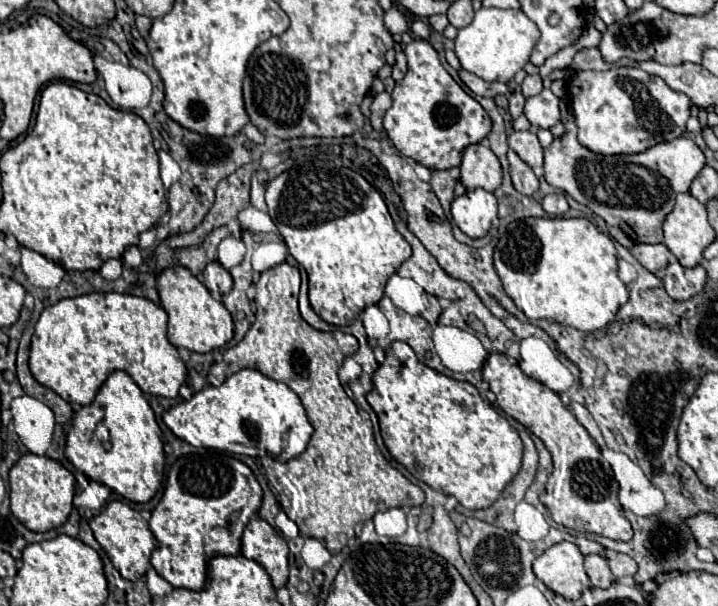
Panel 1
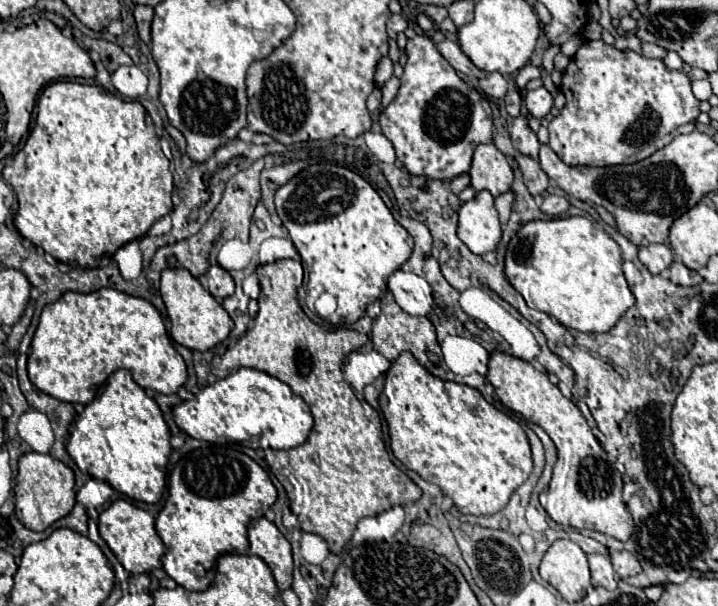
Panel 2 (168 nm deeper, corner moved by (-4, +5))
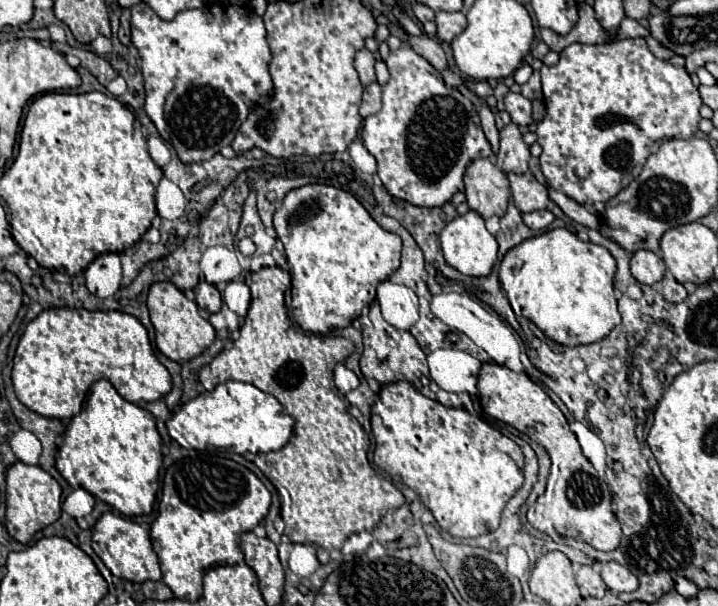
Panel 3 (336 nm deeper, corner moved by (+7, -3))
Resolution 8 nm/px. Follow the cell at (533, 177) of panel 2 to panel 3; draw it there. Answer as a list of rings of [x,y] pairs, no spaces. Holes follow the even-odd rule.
[[[509,173],[509,181],[511,181],[513,203],[521,213],[545,209],[547,203],[551,201],[547,187],[541,185],[531,173],[523,173],[523,175]]]

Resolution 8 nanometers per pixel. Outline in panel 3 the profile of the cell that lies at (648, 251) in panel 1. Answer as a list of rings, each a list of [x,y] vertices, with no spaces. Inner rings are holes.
[[[635,251],[631,259],[631,273],[639,283],[653,285],[665,275],[665,263],[651,251]]]

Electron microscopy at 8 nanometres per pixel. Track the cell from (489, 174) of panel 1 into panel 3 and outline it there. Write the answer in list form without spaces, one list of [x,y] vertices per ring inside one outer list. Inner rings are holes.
[[[475,159],[467,167],[467,173],[465,173],[465,195],[467,195],[469,207],[473,211],[477,211],[483,219],[489,219],[491,215],[501,217],[501,215],[505,215],[507,203],[511,197],[507,175],[499,167],[495,167],[495,163],[491,159]]]

